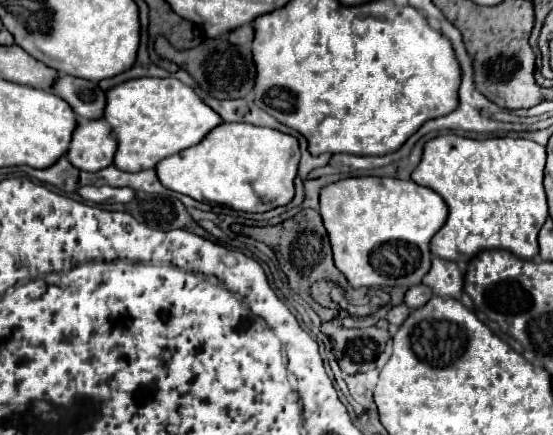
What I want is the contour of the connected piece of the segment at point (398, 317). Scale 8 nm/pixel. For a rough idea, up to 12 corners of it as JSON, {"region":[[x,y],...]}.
{"region":[[405,303],[389,309],[387,319],[393,327],[399,327],[409,317]]}

